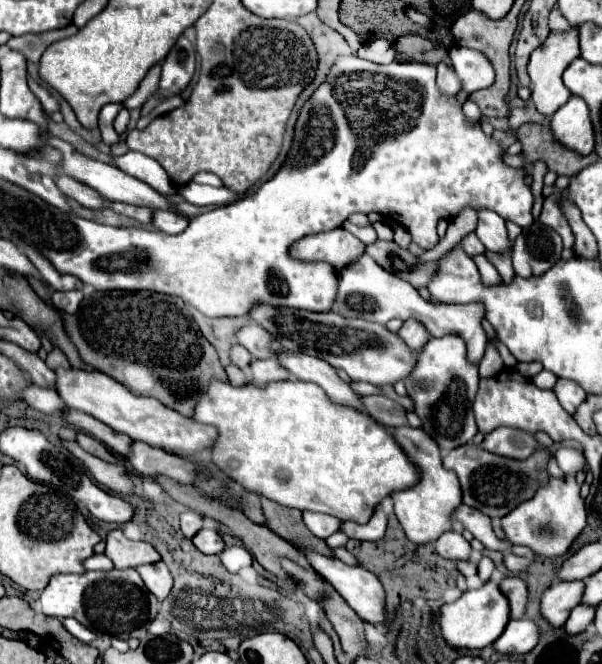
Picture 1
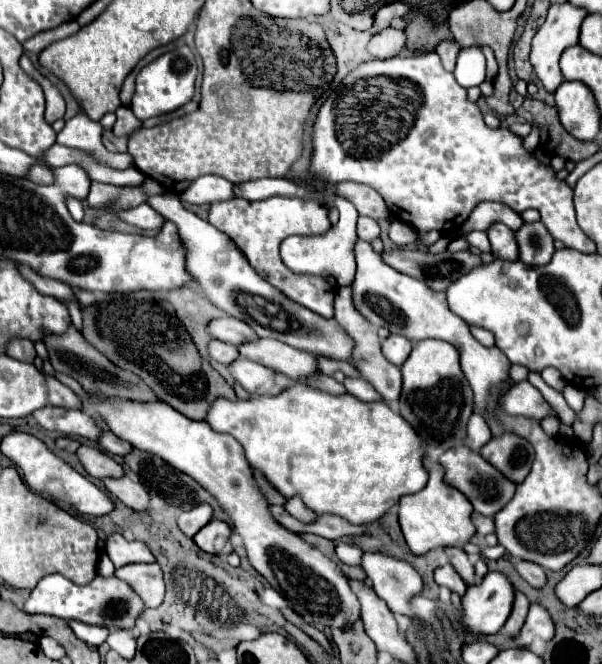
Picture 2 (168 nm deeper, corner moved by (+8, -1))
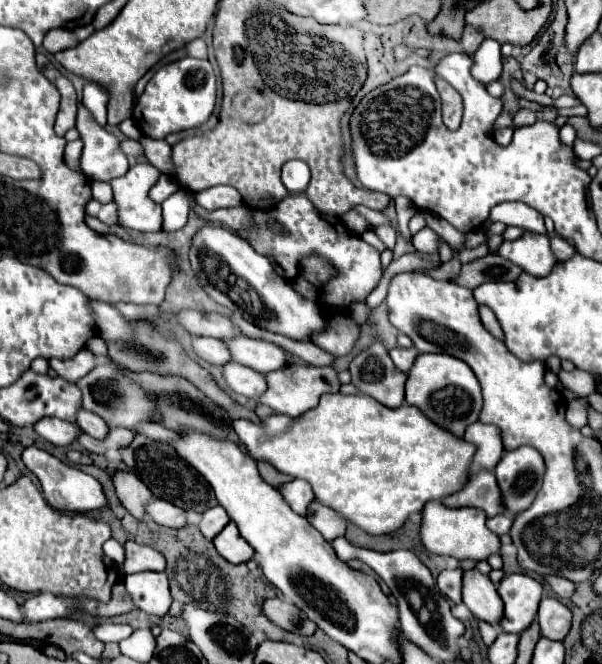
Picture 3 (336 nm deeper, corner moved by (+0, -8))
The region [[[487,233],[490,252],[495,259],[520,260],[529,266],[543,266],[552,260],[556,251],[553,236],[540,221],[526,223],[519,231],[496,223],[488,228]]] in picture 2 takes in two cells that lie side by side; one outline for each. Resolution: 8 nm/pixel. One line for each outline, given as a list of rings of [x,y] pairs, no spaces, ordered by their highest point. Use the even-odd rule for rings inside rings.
[[[543,222],[526,223],[516,231],[520,261],[529,266],[543,266],[552,260],[556,251],[553,236],[549,234]]]
[[[496,223],[487,230],[490,240],[490,252],[495,259],[516,261],[520,260],[519,245],[516,231],[502,223]]]

